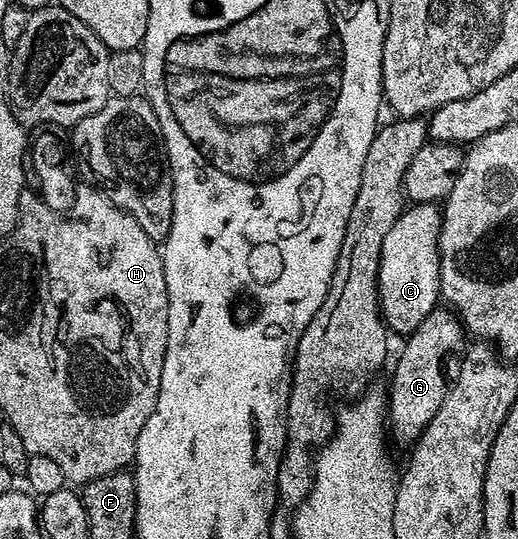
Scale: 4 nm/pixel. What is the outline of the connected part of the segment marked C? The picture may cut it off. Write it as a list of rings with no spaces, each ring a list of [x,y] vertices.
[[[436,203],[413,204],[406,207],[401,217],[387,230],[379,258],[377,300],[381,303],[381,318],[390,333],[413,332],[423,318],[438,307],[441,300],[441,279],[437,250],[441,233],[442,209]]]

